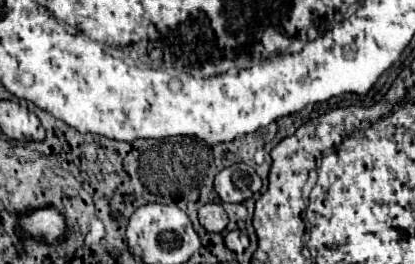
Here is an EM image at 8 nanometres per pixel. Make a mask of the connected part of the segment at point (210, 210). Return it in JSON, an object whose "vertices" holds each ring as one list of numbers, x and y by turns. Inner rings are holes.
{"vertices":[[207,203,199,209,199,223,209,233,223,233,227,227,227,213,219,203]]}

